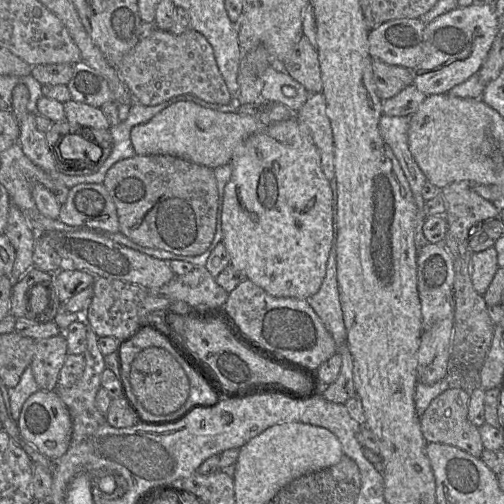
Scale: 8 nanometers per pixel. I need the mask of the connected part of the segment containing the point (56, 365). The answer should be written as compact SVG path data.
M64 333L35 341L35 352L30 367L39 390L55 391L67 355L68 347Z

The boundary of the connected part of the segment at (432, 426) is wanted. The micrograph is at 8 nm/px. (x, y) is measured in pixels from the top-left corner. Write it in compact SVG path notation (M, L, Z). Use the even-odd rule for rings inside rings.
M460 388L444 391L431 401L420 417L421 432L427 443L446 444L460 448L472 456L481 458L484 450L479 428L468 420L468 403L470 393Z

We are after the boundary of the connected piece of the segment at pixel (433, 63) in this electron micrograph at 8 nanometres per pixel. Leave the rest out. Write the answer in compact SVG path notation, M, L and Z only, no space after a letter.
M474 2L467 7L457 7L438 16L425 26L423 33L424 57L421 63L412 70L413 84L425 95L448 93L454 86L459 85L477 74L498 33L498 21L493 5Z

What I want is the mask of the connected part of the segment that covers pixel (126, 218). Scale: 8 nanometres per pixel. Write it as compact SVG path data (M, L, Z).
M134 155L116 162L103 185L115 204L120 233L136 244L182 256L198 256L210 246L216 233L218 189L214 171L170 155Z

